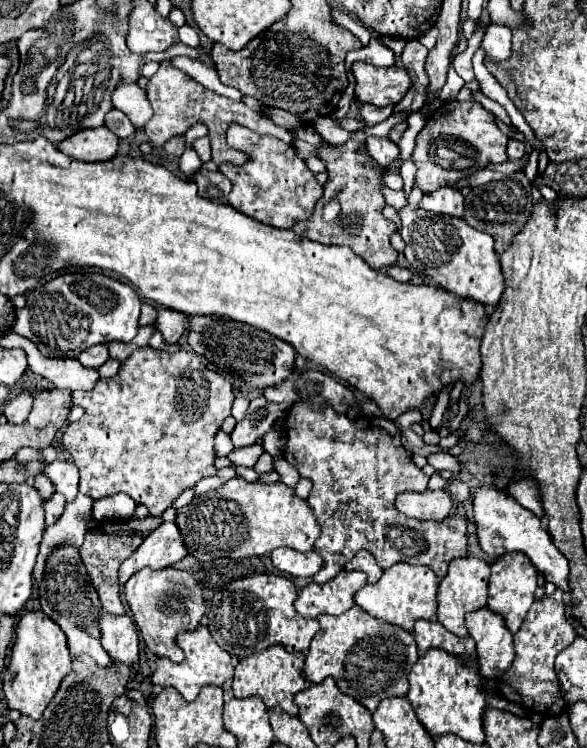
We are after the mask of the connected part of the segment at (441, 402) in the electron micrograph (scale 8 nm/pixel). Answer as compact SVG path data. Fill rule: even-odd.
M449 386L447 389L443 390L438 396L439 399L437 399L433 407L432 415L429 421L432 430L439 428L443 422L442 420L444 417L444 413L447 409L447 405L449 402L449 394L452 389L453 387Z

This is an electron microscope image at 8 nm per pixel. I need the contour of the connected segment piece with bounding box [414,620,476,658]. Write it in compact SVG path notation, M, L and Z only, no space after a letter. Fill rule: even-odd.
M418 620L414 626L414 638L420 654L430 650L432 646L464 658L470 658L470 654L476 654L474 640L470 640L470 636L458 638L452 632L448 632L442 624L438 624L438 620Z

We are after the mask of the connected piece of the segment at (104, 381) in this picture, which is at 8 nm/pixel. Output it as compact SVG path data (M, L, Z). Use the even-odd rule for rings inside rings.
M144 346L122 362L114 378L100 378L90 392L74 392L72 398L76 406L84 408L84 416L78 422L68 424L62 444L80 470L80 492L94 500L126 492L138 504L144 504L152 516L162 516L172 500L186 488L192 488L200 478L216 472L214 436L230 416L234 392L232 384L208 370L192 350L180 348L178 352L168 354Z

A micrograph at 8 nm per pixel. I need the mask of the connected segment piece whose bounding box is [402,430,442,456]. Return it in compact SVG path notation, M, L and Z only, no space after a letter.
M404 430L404 432L402 432L402 444L404 444L404 448L406 448L408 452L420 454L420 456L430 456L432 452L440 452L440 450L442 450L438 444L436 444L436 446L426 444L426 442L422 440L422 436L414 434L412 430Z

